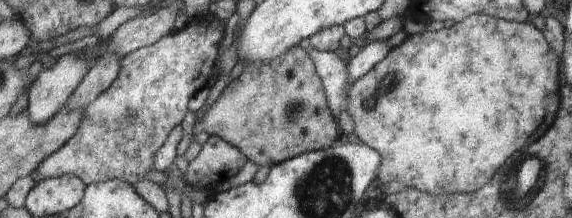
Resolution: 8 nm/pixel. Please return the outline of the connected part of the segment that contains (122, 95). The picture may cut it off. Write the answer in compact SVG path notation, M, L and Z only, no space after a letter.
M204 16L199 20L190 20L182 29L182 31L173 31L163 36L159 41L156 41L153 45L145 46L144 48L135 50L129 55L122 57L121 59L121 71L119 72L118 78L108 87L106 92L100 93L97 99L87 108L85 113L85 119L83 120L83 125L79 130L79 133L63 148L60 152L54 153L47 160L43 161L43 165L38 169L38 172L42 179L48 178L60 178L63 176L77 176L82 179L82 181L87 183L87 186L91 184L96 184L97 182L106 182L107 180L112 180L117 178L126 181L128 184L134 184L139 180L144 179L144 173L150 169L152 166L152 161L154 161L154 153L164 145L164 141L168 139L170 131L182 121L182 117L186 115L186 107L190 103L190 99L202 89L202 87L207 87L206 83L210 81L210 75L212 75L212 67L214 67L214 61L216 61L216 53L218 53L218 43L222 39L222 29L226 23L210 16Z

